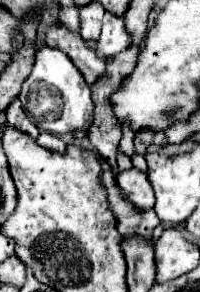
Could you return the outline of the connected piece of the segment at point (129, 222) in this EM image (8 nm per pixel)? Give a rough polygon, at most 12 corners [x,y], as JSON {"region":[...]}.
{"region":[[102,172],[110,207],[118,217],[122,237],[152,241],[160,223],[156,213],[134,213],[120,199],[114,175]]}

